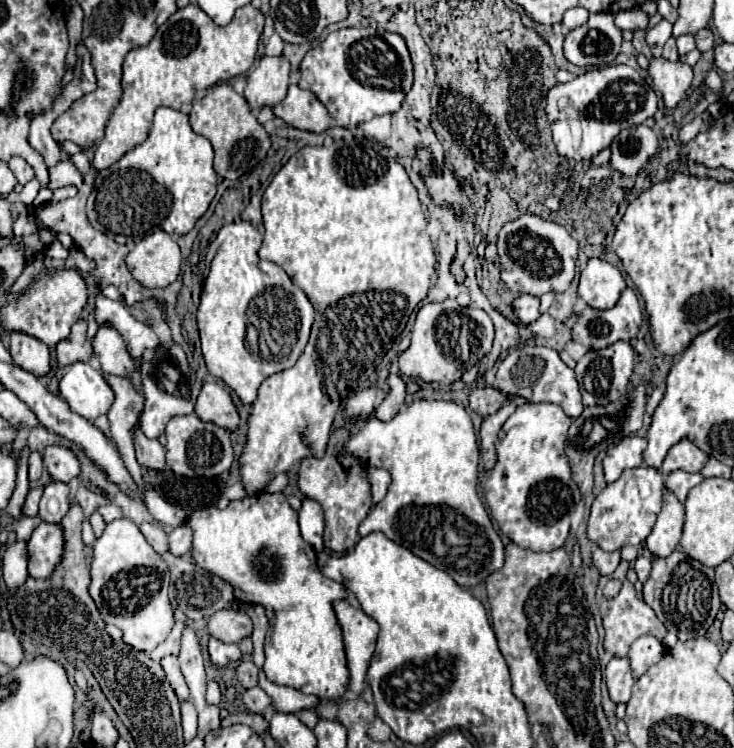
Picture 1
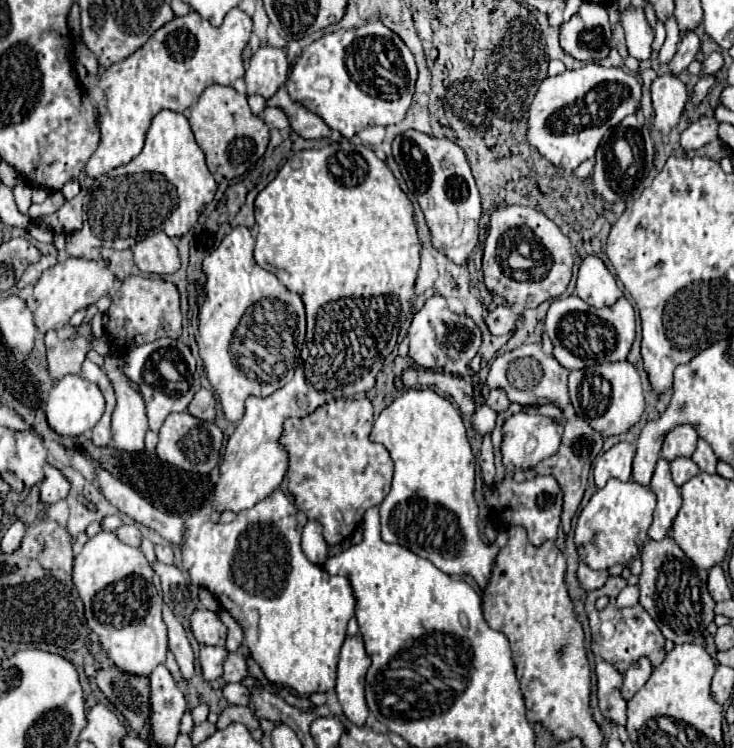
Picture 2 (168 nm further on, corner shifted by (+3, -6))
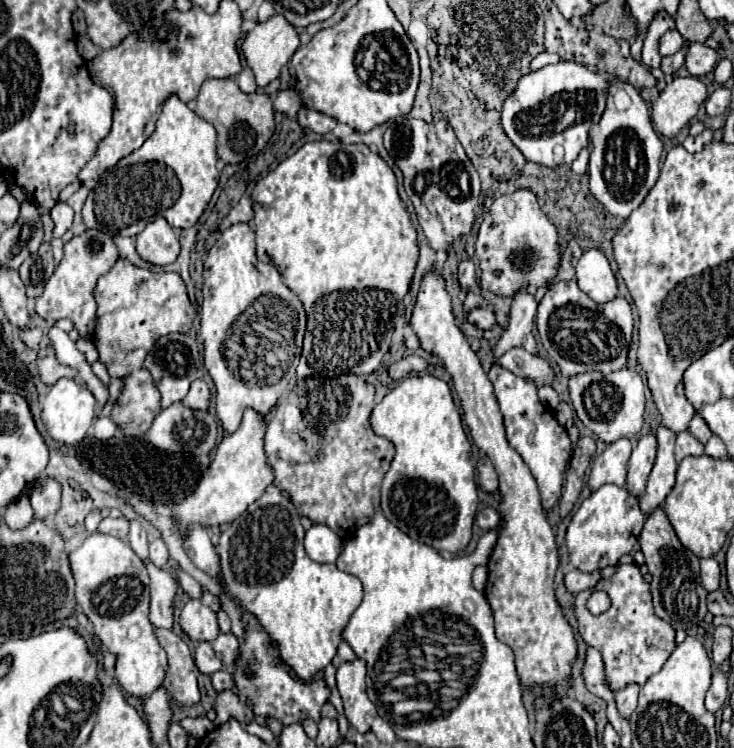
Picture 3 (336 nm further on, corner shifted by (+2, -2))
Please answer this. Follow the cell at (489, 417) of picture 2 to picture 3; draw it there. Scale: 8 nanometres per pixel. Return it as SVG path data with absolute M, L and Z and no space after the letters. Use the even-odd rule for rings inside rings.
M430 271L422 277L410 327L420 337L422 349L444 361L446 371L452 375L456 393L460 395L464 421L470 429L470 435L478 449L492 459L500 477L498 511L504 525L488 561L488 583L484 589L484 595L494 611L496 637L514 651L516 671L524 687L534 683L550 685L562 697L564 681L570 677L570 661L576 657L576 639L552 589L558 567L554 533L546 521L544 509L540 505L540 493L532 473L528 471L528 465L506 441L502 415L492 393L492 383L486 377L476 353L470 349L466 337L454 323L450 293L446 291L446 283L440 273Z

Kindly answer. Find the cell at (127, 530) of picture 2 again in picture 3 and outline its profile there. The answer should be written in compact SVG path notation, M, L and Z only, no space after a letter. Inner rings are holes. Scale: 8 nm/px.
M106 517L100 521L98 533L108 533L108 535L114 535L118 539L126 539L128 537L128 521L124 517L120 519L112 519L112 517Z

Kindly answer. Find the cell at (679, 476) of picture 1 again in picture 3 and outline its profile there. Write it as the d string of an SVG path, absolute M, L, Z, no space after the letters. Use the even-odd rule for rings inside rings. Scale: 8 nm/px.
M682 431L676 437L676 463L680 463L684 457L688 455L702 455L704 453L704 445L692 437L690 431Z

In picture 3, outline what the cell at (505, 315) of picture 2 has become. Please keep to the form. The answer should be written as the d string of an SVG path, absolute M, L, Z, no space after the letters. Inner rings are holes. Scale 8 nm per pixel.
M472 309L468 313L468 321L478 329L490 329L496 325L496 315L492 309Z

